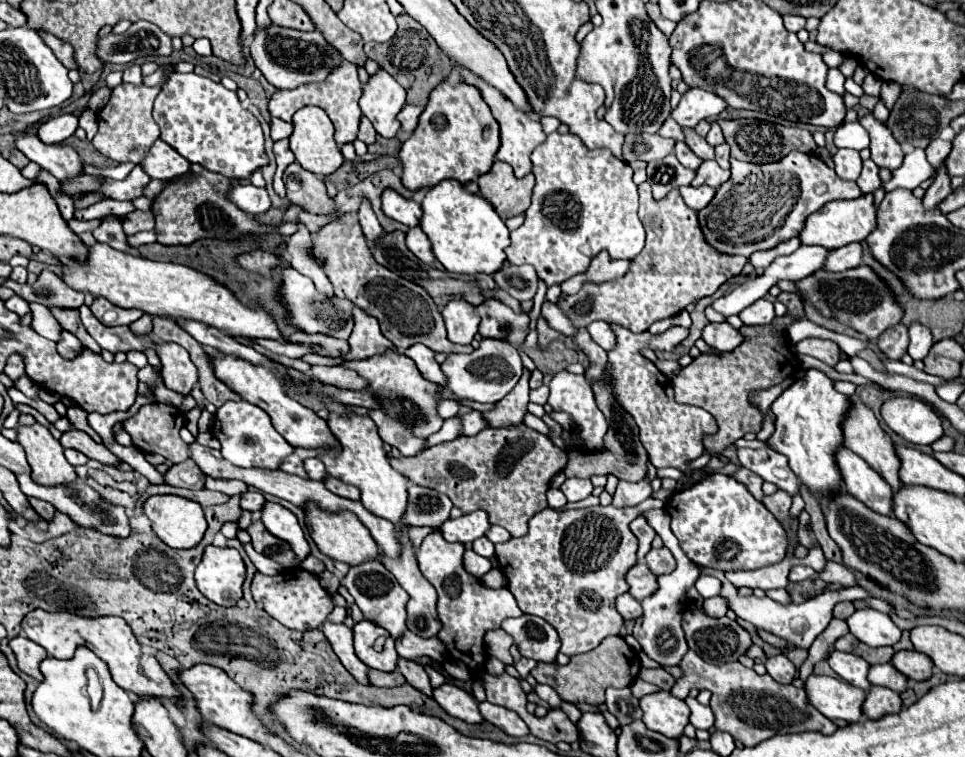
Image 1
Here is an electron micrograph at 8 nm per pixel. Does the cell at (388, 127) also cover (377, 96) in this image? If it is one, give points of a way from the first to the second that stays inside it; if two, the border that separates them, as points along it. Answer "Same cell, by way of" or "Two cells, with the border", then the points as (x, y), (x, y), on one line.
Same cell, by way of (386, 112)

